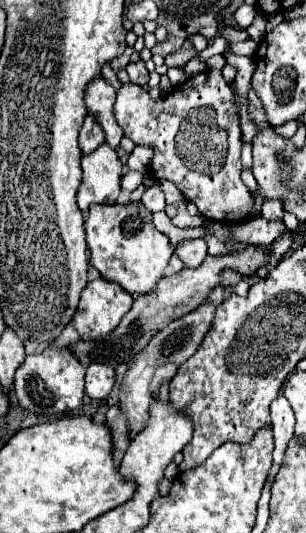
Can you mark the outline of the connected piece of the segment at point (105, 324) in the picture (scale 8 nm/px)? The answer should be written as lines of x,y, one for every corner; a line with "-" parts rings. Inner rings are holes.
98,277
84,287
72,325
78,329
82,339
104,337
128,313
132,301
132,295
120,285

